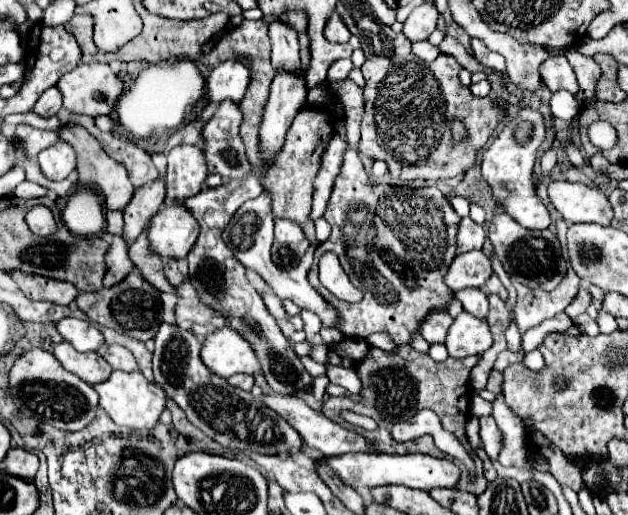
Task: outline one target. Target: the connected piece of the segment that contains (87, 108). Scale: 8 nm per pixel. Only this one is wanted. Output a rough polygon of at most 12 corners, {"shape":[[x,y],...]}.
{"shape":[[79,63],[59,79],[67,111],[109,115],[123,81],[107,63]]}

